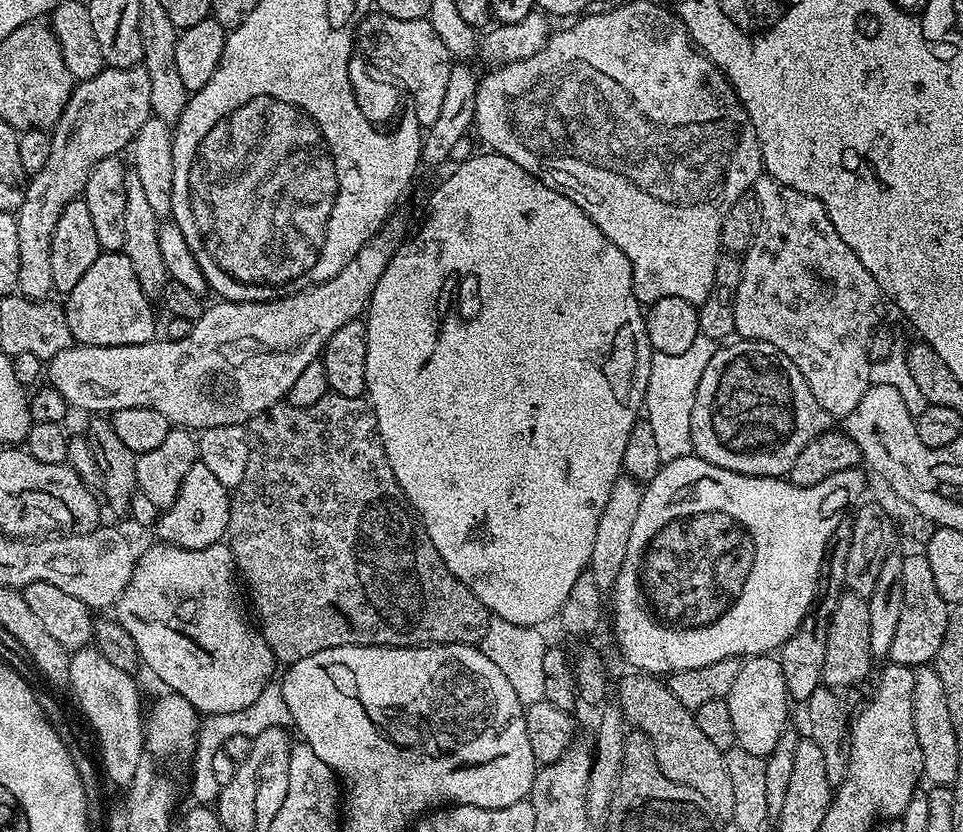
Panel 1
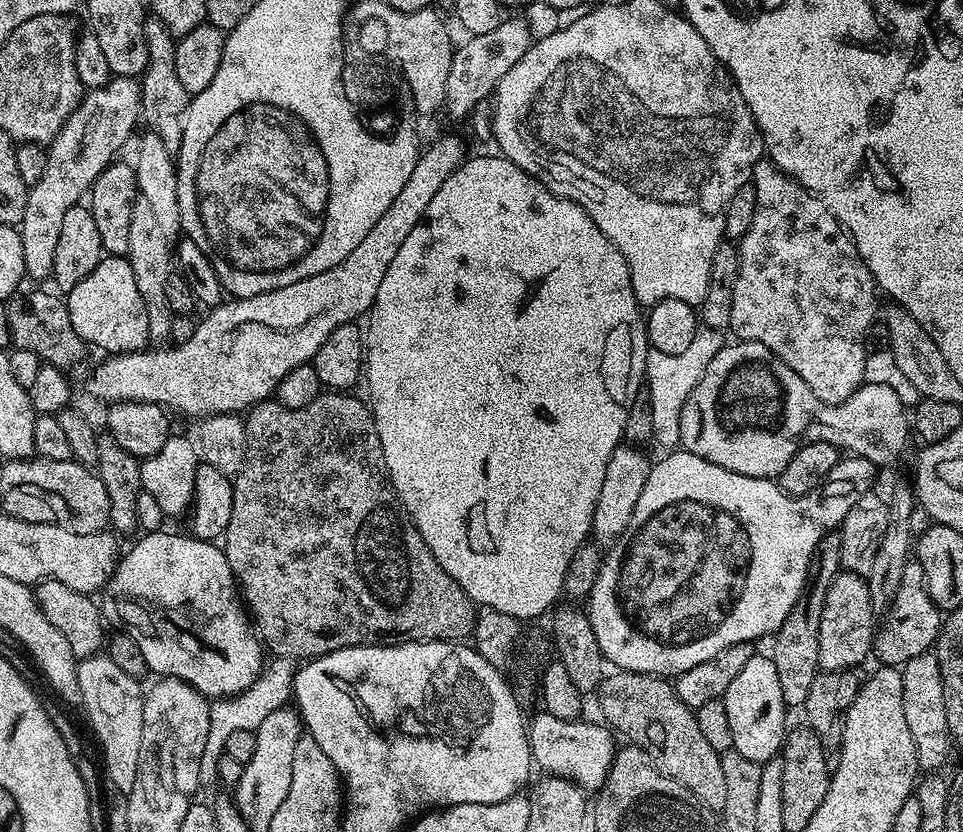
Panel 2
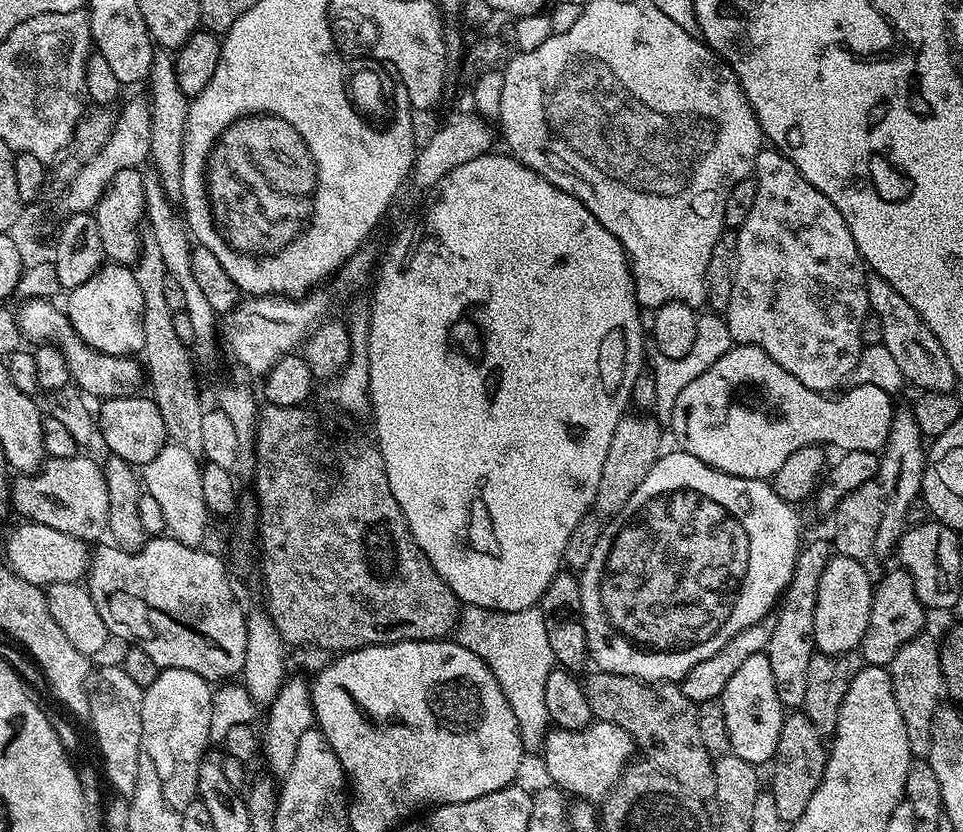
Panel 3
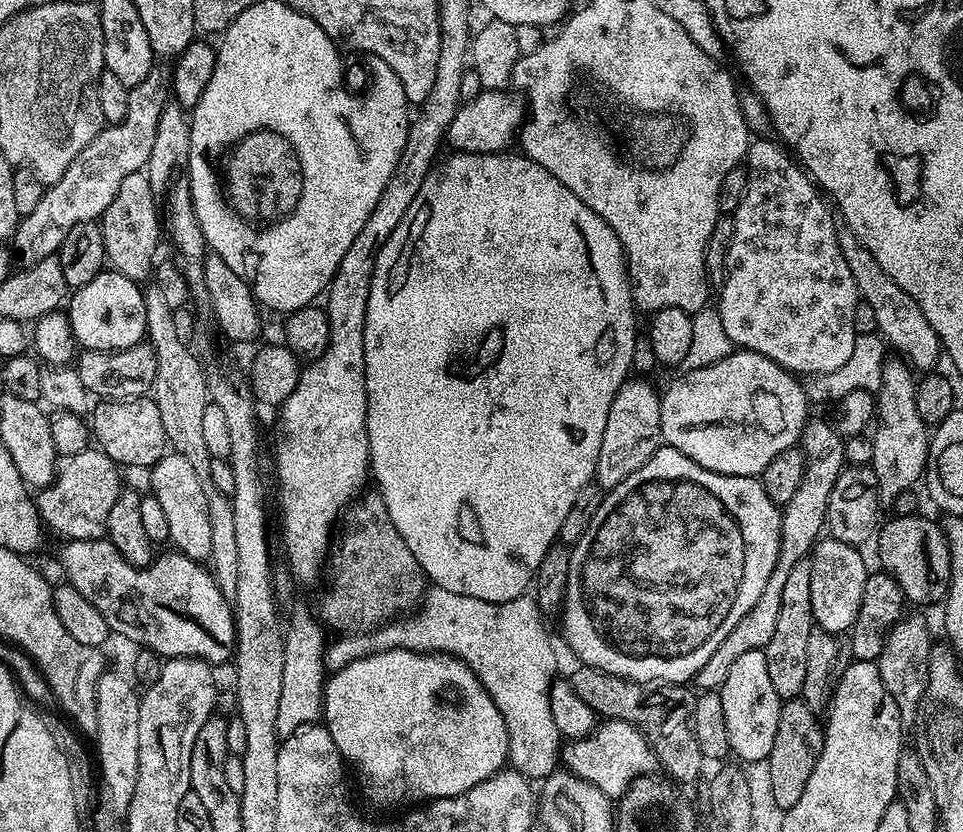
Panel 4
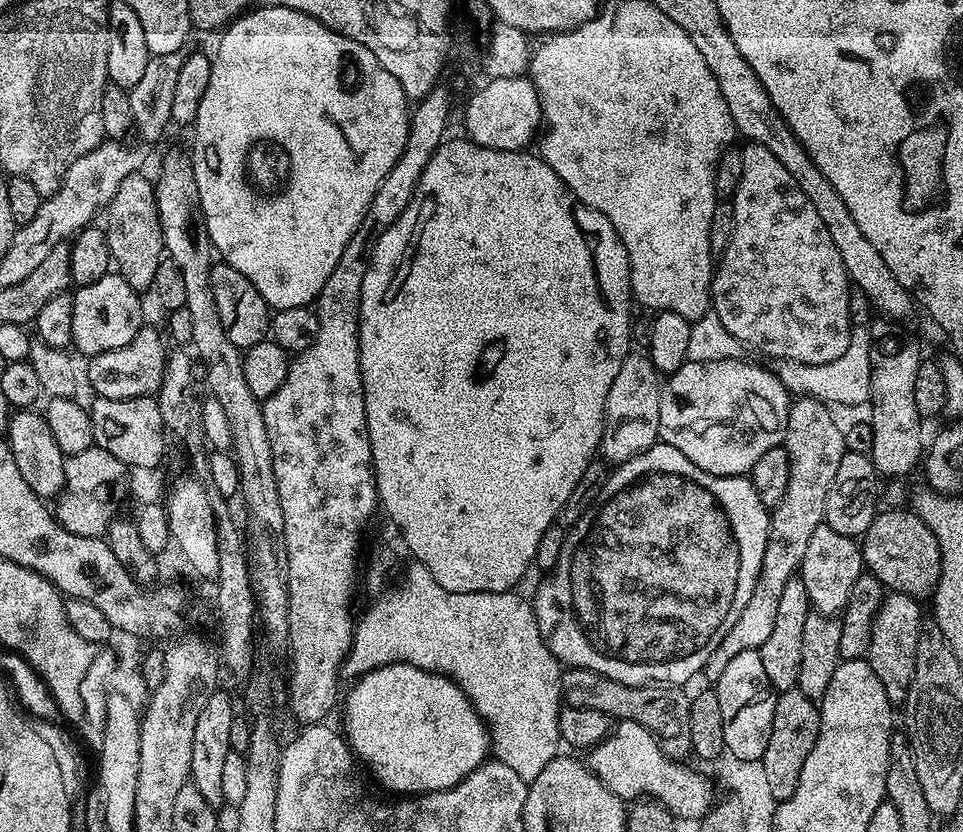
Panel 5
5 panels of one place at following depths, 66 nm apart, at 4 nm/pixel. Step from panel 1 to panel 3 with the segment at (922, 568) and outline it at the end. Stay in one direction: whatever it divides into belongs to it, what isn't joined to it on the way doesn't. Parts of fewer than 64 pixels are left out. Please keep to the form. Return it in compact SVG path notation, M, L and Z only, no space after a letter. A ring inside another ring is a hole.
M899 566L893 568L893 572L886 573L881 580L877 579L872 589L870 620L866 622L866 634L862 634L862 642L858 649L859 655L864 655L864 664L891 664L894 654L898 654L898 650L902 650L906 642L910 642L925 631L926 609L914 590L910 574Z

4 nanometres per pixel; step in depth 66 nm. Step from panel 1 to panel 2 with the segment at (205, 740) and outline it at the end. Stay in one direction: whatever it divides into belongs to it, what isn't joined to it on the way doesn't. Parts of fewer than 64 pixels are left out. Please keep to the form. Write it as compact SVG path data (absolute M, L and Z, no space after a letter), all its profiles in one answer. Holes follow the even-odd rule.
M272 656L264 665L260 677L254 681L244 692L237 696L225 696L216 698L210 704L210 730L206 734L206 750L202 750L202 766L200 767L201 785L215 785L216 767L220 757L224 755L224 743L234 730L250 730L255 732L258 726L262 726L262 718L266 718L274 710L285 707L290 700L290 689L293 680L296 679L298 662L294 658L285 656Z

